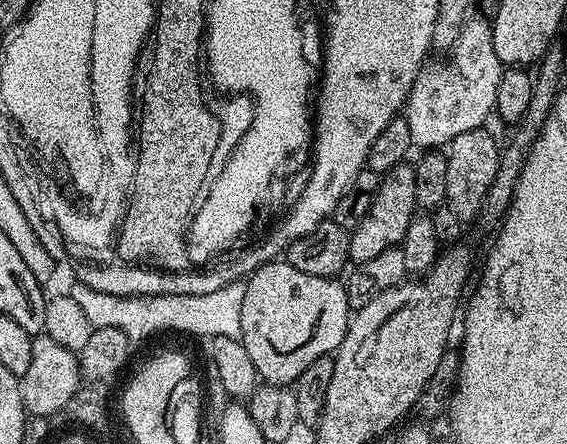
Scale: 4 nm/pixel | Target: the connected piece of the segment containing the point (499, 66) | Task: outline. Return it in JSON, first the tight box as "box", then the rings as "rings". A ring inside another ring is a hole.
{"box":[405,17,504,148],"rings":[[[468,17],[463,25],[461,36],[457,44],[449,51],[448,62],[428,61],[419,69],[419,75],[415,77],[413,88],[409,92],[405,103],[405,117],[409,124],[411,141],[419,148],[443,148],[461,132],[473,132],[484,125],[487,117],[492,117],[497,100],[497,84],[501,84],[501,76],[504,72],[504,64],[497,56],[493,48],[493,32],[490,21],[485,17]]]}

